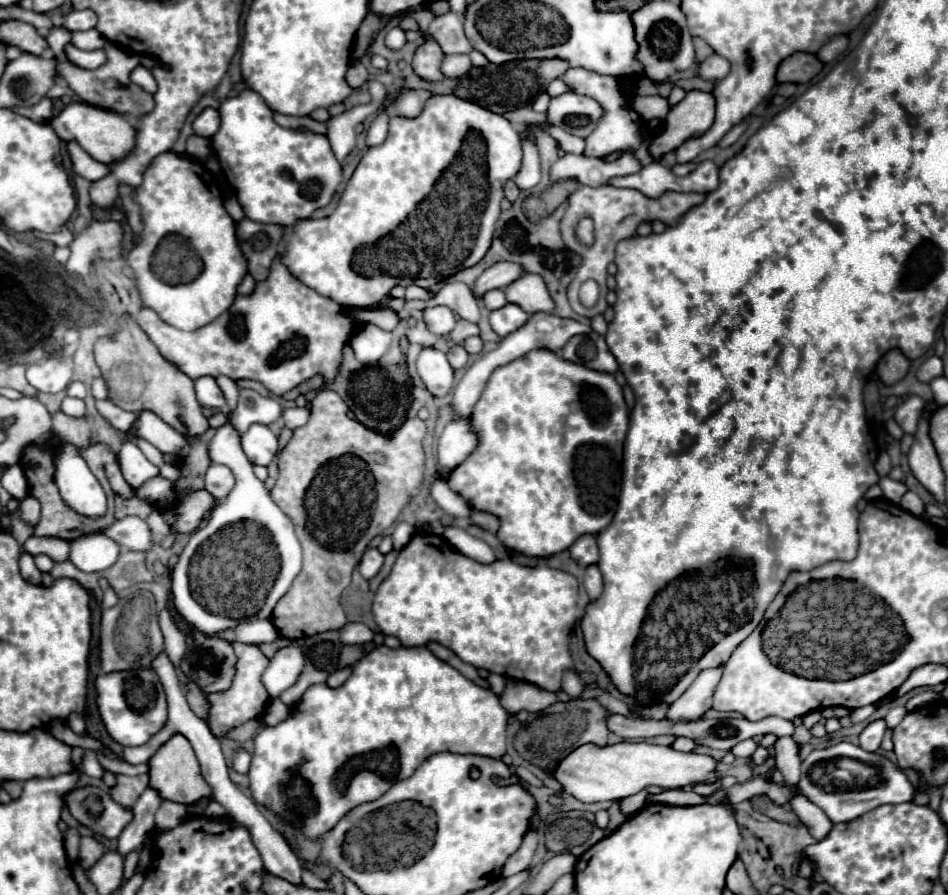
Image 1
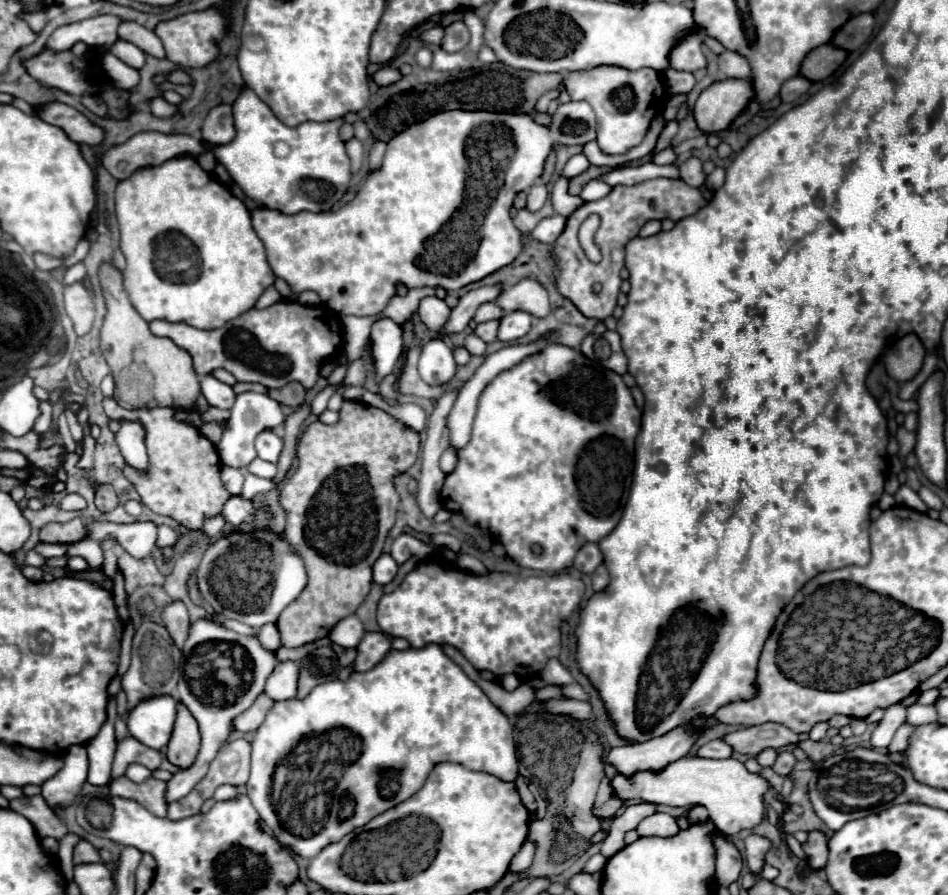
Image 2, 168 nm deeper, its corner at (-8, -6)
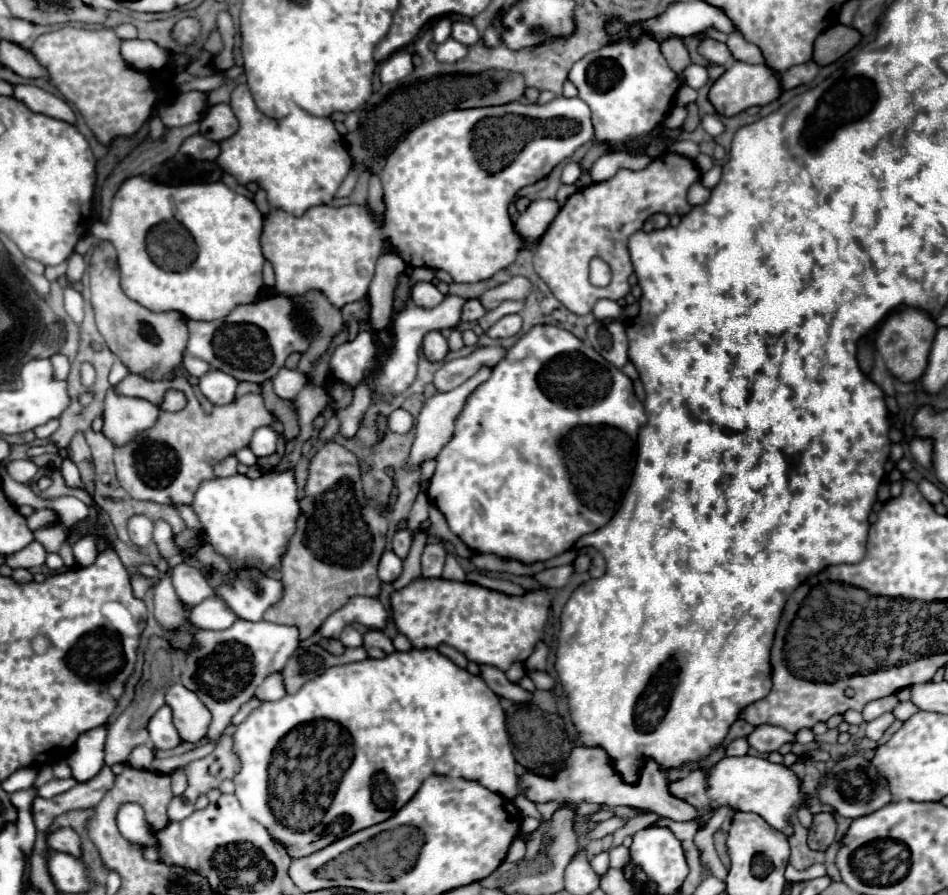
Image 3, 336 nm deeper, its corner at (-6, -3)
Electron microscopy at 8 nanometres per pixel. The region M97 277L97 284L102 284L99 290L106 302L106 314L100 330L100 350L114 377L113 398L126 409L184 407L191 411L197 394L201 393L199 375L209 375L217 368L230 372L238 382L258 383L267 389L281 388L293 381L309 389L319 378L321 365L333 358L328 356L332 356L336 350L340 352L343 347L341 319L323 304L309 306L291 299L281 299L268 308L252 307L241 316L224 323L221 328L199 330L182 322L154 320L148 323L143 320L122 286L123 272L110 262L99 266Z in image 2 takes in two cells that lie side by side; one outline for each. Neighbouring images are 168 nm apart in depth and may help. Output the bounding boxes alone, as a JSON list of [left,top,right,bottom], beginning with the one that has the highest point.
[[97,262,201,411],[149,299,343,389]]

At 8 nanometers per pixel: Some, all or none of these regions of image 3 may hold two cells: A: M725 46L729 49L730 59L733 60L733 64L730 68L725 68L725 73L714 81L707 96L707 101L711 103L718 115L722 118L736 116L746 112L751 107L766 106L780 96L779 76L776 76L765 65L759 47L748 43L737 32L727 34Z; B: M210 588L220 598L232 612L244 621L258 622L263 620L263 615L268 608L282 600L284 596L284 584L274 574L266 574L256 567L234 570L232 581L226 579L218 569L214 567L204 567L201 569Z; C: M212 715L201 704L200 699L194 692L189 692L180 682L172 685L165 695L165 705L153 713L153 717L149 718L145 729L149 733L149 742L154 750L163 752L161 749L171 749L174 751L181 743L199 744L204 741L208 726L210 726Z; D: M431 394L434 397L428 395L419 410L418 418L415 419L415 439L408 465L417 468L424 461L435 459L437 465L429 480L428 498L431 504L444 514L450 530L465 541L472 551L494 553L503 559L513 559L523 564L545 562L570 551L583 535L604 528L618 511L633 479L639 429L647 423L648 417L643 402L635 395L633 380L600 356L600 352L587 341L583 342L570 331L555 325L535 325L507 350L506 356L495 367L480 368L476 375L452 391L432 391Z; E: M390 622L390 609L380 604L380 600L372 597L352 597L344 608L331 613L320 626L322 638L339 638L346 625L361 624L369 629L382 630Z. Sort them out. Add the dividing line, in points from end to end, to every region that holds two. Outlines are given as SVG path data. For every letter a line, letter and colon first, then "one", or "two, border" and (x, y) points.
A: two, border (733, 62), (735, 60), (750, 64), (763, 62)
B: one
C: two, border (165, 703), (171, 711), (173, 727), (183, 742)
D: two, border (493, 367), (489, 376), (465, 400), (459, 415), (455, 419), (453, 435), (435, 458)
E: one

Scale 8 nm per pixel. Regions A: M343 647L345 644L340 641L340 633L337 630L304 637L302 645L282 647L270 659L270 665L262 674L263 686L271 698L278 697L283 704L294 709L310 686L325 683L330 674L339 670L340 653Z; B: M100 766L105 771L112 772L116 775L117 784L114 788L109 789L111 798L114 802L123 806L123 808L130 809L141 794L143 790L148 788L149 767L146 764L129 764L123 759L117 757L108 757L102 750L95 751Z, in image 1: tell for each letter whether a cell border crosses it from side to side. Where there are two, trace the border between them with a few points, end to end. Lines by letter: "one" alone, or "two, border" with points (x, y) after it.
A: two, border (301, 645), (300, 648), (305, 659), (302, 670), (294, 683), (277, 696)
B: two, border (146, 774), (125, 775), (118, 773), (116, 775)

